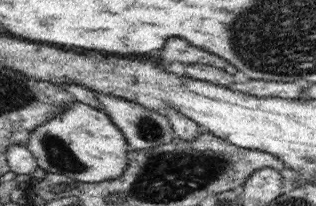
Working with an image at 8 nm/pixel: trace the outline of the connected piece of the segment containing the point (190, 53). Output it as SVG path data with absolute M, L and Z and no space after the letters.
M171 38L167 42L167 46L163 48L163 58L167 62L182 62L185 64L203 64L211 65L215 68L225 70L229 74L239 75L239 70L237 70L230 62L207 52L207 50L201 50L189 42L185 42L183 38Z

